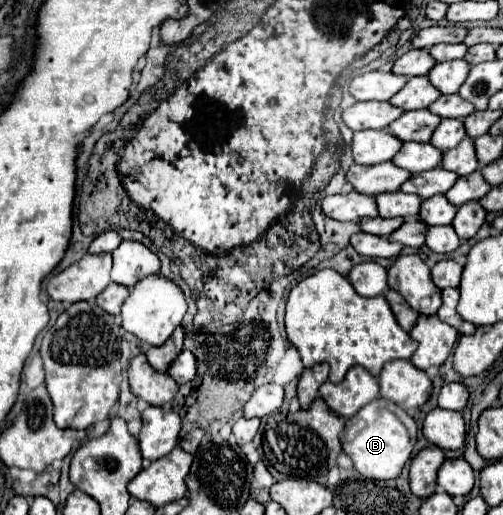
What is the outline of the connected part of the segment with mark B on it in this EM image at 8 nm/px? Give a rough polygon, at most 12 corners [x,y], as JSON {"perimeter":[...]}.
{"perimeter":[[379,399],[345,423],[343,451],[367,479],[395,479],[415,439]]}

